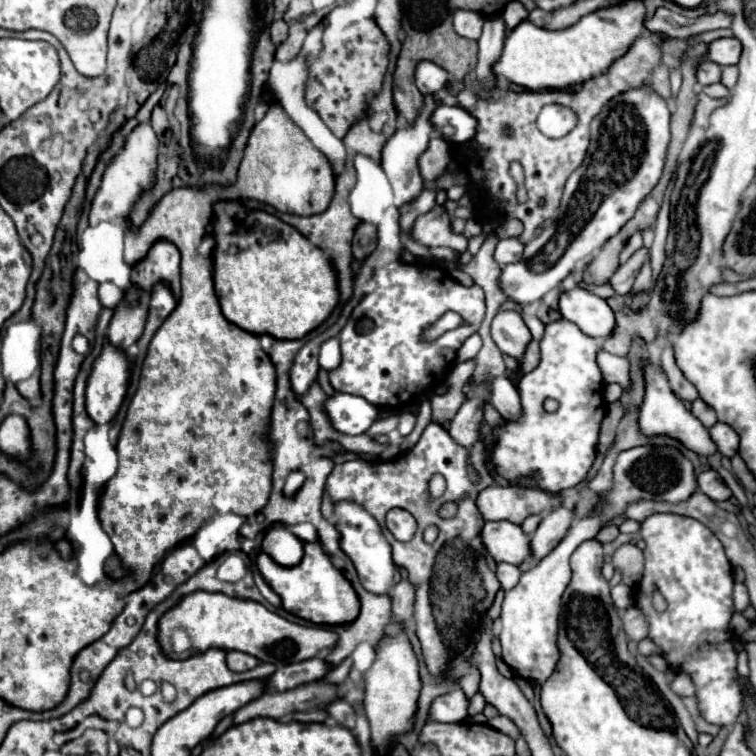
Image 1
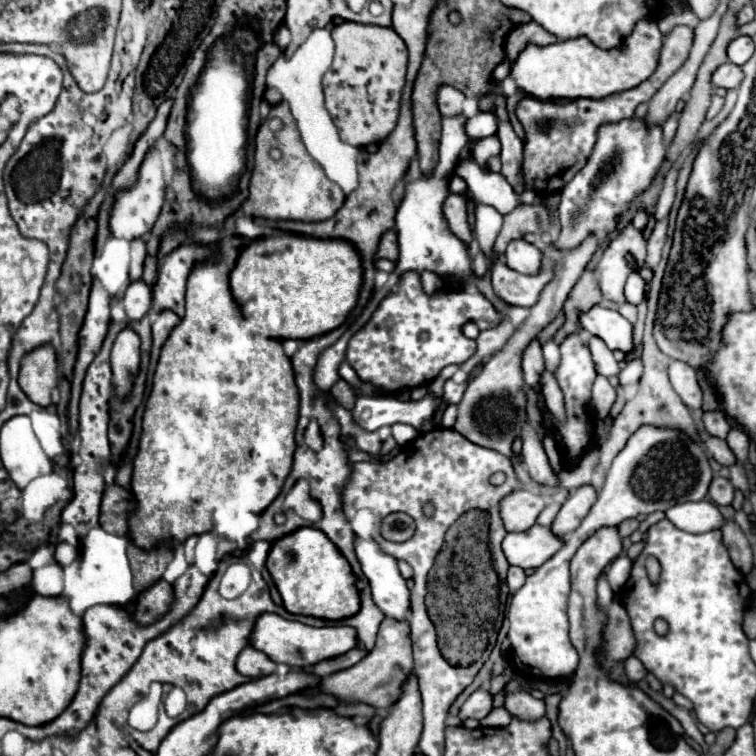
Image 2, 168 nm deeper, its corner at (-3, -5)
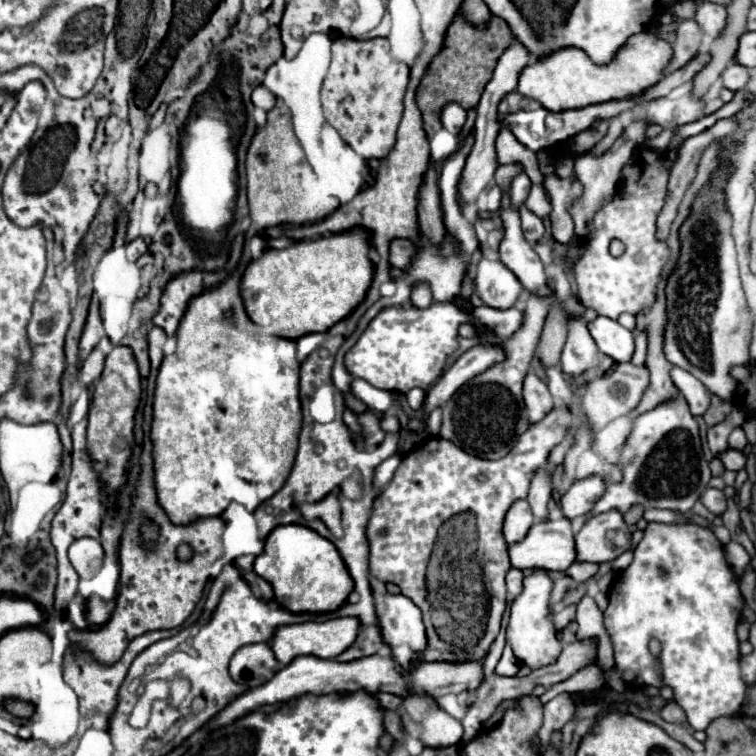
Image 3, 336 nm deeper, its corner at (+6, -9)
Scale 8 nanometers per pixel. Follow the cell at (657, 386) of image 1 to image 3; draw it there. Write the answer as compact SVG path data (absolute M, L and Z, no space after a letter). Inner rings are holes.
M733 448L727 450L725 454L721 454L719 458L721 458L721 462L725 464L727 470L741 470L741 468L745 468L745 464L747 464L745 454L743 454L741 450L733 450Z

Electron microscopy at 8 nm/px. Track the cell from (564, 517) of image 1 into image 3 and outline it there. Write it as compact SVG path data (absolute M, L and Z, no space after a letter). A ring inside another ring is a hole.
M587 476L583 480L573 482L573 486L561 498L563 514L573 520L579 514L585 516L595 506L595 502L605 492L605 478L603 476Z

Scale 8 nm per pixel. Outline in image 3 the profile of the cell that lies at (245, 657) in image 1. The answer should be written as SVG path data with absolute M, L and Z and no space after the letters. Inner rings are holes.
M249 644L239 648L229 664L229 674L235 682L245 684L247 688L261 686L281 670L281 662L277 662L269 644Z

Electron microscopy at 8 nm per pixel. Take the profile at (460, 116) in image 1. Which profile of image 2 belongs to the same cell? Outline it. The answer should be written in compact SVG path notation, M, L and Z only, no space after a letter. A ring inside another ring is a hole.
M478 112L466 120L466 134L470 140L482 140L496 132L496 118L492 112Z

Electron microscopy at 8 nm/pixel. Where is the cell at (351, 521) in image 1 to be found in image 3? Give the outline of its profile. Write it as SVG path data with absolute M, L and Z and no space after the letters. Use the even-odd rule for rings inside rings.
M397 594L385 596L387 612L381 616L379 628L383 634L383 640L389 648L407 644L415 652L425 650L425 626L421 618L421 610L415 606L413 600Z

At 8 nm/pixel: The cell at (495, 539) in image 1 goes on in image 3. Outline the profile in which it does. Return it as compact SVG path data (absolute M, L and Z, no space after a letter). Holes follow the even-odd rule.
M561 518L561 520L555 520L555 522L533 524L525 540L509 546L509 558L511 558L511 566L519 568L519 570L543 568L543 570L549 570L549 572L565 572L577 560L571 520Z

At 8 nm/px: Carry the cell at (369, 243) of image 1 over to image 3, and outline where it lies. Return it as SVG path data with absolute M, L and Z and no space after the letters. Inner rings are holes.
M393 240L389 252L391 252L389 254L391 266L405 270L405 266L409 266L409 258L413 258L413 254L417 254L417 248L411 240Z

